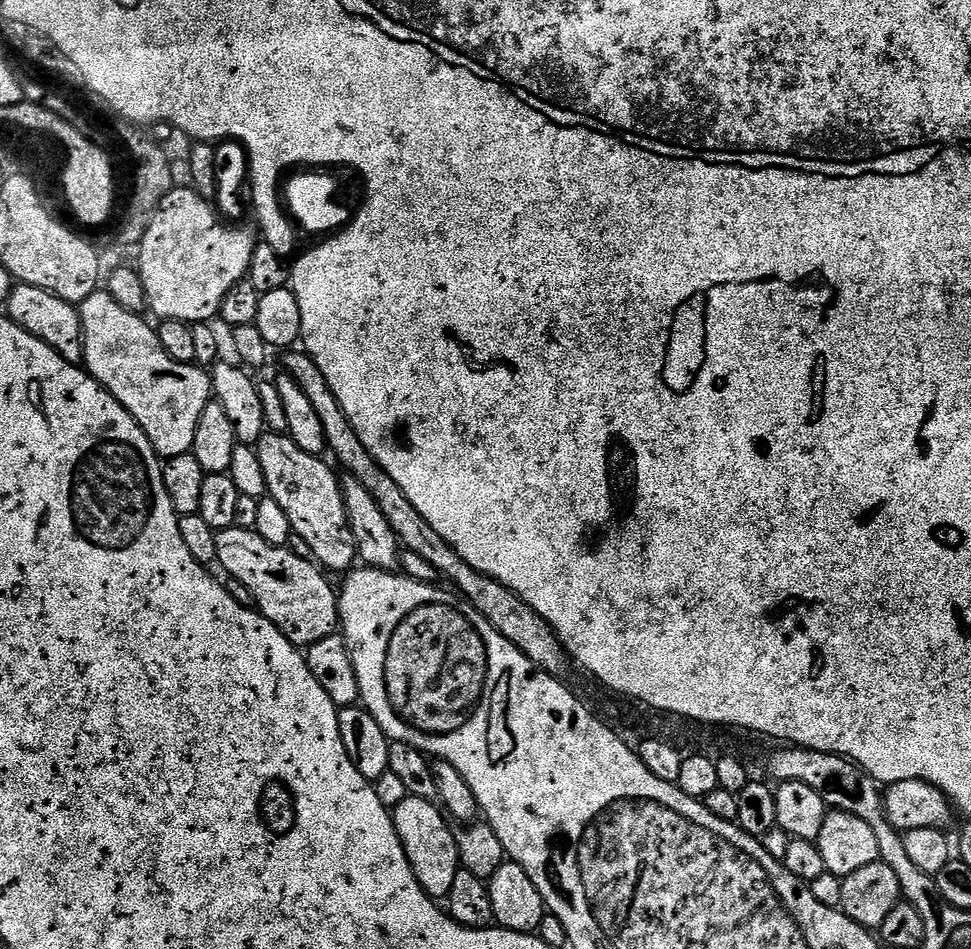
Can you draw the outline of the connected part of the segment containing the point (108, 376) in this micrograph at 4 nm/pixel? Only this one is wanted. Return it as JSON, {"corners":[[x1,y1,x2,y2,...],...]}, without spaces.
{"corners":[[98,290,90,294,90,298,86,298,78,307,84,331,83,367,88,375,93,376,136,419,138,426,142,426,157,456,167,458,189,455,194,446,194,434,198,430,202,410,206,410,214,396,211,375,196,364,174,362,174,358,162,350,156,337,156,328,148,325,143,315,122,310,122,306,110,298,108,291]]}

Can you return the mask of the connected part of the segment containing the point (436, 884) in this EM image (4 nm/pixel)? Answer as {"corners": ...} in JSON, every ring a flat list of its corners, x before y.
{"corners":[[408,794,400,805,391,809,392,821,420,885,433,898,447,898,450,885,454,883,454,874,461,870,456,832,451,828,453,825,449,817,435,803,432,805,426,797,420,795,424,794]]}

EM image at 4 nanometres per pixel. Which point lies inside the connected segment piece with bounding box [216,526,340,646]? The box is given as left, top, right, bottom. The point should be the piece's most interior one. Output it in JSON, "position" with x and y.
{"position":[292,593]}

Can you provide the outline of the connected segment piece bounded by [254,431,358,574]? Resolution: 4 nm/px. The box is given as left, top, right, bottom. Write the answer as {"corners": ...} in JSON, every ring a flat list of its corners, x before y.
{"corners":[[265,431,263,438,254,447,258,462,262,462,262,470,266,474,271,503,276,503,284,511,289,526,313,552,311,555,315,563,329,573,347,573,357,563,358,557,352,528,346,518,340,480,332,473,333,465,328,465,327,459,306,454,306,450,298,447,287,434,279,432]]}

